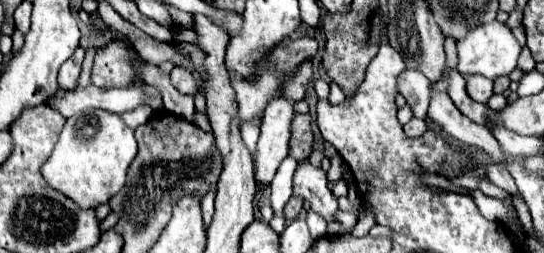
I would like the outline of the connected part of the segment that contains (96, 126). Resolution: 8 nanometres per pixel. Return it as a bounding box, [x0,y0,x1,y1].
[40,109,134,209]

